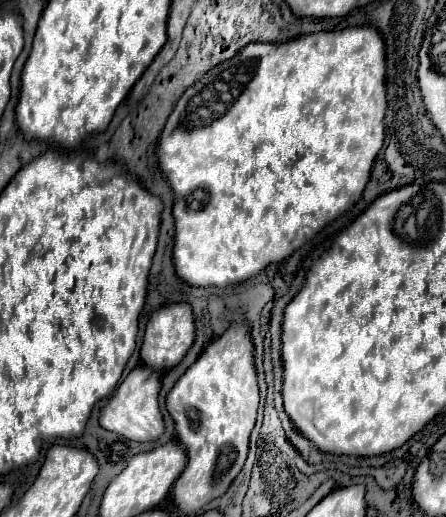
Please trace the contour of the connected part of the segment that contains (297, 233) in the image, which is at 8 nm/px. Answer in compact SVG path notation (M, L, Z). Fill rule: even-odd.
M353 26L335 32L317 32L283 44L267 44L267 42L247 44L233 58L211 68L177 100L157 144L159 168L169 180L169 186L173 190L173 218L175 218L173 264L177 276L191 286L203 288L205 286L227 288L239 284L259 274L265 266L289 258L327 224L331 224L335 218L347 212L361 198L371 174L373 160L385 142L385 124L383 124L385 110L387 110L385 50L381 34L373 26Z

